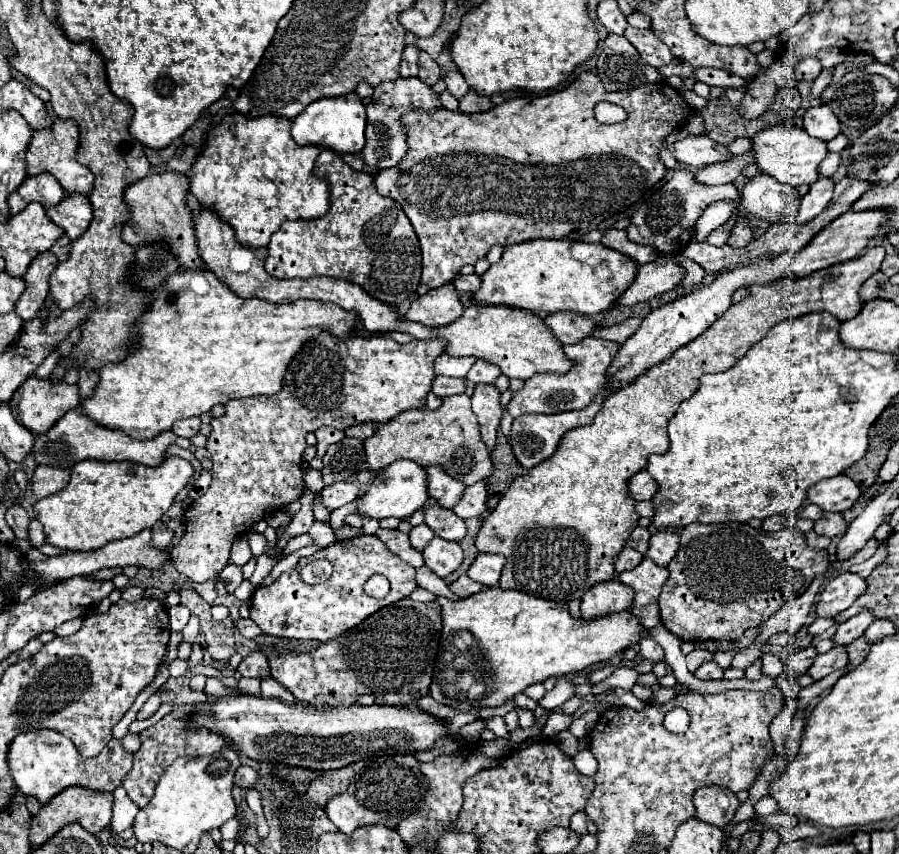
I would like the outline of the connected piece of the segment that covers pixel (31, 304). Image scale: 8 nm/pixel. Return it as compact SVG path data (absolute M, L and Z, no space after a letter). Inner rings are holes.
M51 251L37 255L33 259L33 263L29 265L29 271L23 277L27 287L15 307L15 313L23 321L29 321L39 313L39 309L49 293L49 275L53 273L55 265L57 265L57 257Z

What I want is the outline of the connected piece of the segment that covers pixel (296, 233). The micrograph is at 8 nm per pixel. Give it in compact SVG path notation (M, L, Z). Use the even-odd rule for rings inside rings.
M321 151L317 171L331 185L329 211L313 221L285 223L271 237L265 271L277 279L343 279L361 285L371 297L395 305L415 295L421 279L421 253L417 235L401 205L381 197L373 187L373 177L351 169L335 151Z

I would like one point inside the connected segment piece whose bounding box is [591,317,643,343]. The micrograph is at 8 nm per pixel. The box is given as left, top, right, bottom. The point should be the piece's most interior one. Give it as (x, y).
(621, 331)

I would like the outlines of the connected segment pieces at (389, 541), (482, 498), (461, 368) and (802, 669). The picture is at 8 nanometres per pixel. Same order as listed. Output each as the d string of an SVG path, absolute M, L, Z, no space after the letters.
M379 527L375 537L379 537L393 555L401 557L411 567L419 569L423 565L423 555L409 543L409 535L407 533L401 533L397 529L381 529Z
M475 483L471 487L465 489L461 501L457 503L457 507L453 507L455 515L461 519L469 519L469 517L481 517L483 513L487 513L487 483Z
M443 353L435 359L435 373L451 375L451 377L465 377L475 361L477 359L473 359L473 357L451 357L451 355Z
M809 645L809 647L793 653L793 655L789 657L787 665L789 665L789 669L791 669L793 673L799 673L799 675L801 675L801 673L807 673L807 669L809 669L811 663L815 661L815 657L817 657L817 649L815 649L813 645Z

